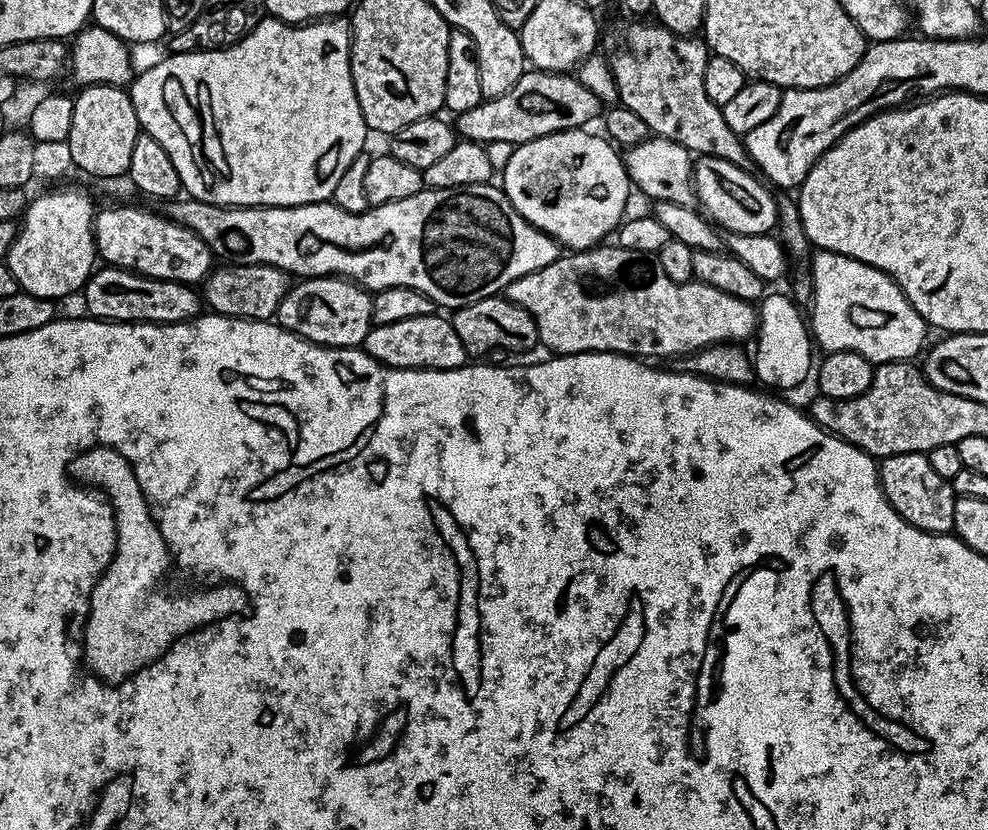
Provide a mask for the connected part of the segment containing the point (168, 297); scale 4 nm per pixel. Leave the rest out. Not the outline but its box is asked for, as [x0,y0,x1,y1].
[83,266,202,324]

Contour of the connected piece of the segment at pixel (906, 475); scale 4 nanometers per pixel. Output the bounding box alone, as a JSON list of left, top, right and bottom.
[879,452,956,534]

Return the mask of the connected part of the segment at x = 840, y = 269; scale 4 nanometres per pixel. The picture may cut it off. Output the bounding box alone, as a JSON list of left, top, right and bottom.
[810,250,926,362]

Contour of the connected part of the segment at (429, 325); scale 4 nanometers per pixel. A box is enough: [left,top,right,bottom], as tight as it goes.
[363,315,469,370]

